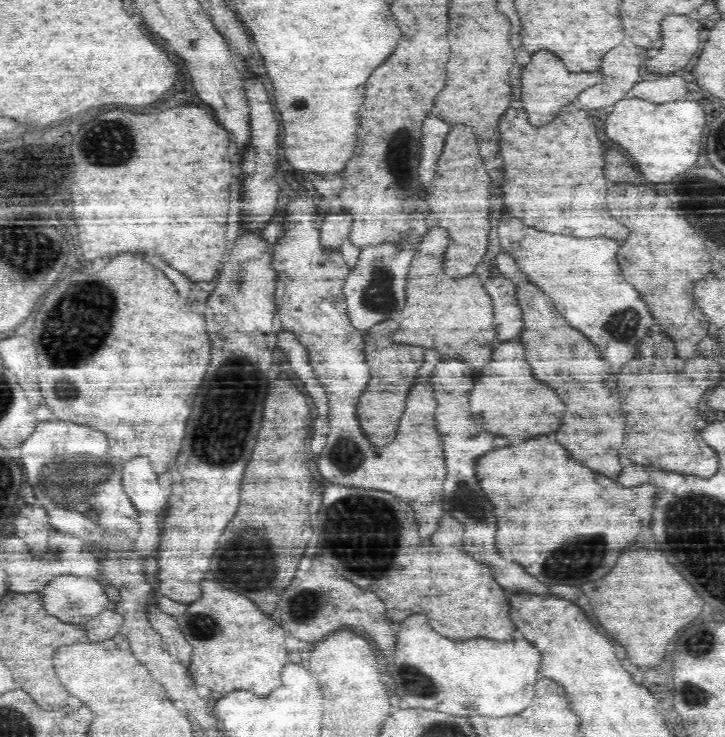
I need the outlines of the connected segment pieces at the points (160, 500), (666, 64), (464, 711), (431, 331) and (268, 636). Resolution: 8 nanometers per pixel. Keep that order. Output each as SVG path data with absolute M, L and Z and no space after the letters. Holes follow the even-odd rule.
M134 456L134 458L124 462L121 482L132 502L144 512L160 510L166 504L166 488L160 484L160 474L154 472L154 468L150 466L150 460L146 456Z
M672 13L661 20L661 35L663 41L658 49L658 54L653 58L646 58L644 65L652 76L654 72L668 74L682 66L686 66L700 50L698 42L698 22L682 16L680 13Z
M412 614L402 622L396 646L384 670L394 680L397 696L412 708L436 710L458 716L510 716L522 712L534 700L534 686L542 651L526 638L492 640L476 638L456 642L430 628L424 614Z
M432 226L422 236L405 276L405 305L399 310L399 329L393 334L393 339L400 344L417 344L428 348L436 346L442 354L448 354L441 358L460 358L474 362L472 366L484 366L490 358L490 348L484 342L486 334L478 332L494 330L491 300L488 300L484 283L478 275L451 277L446 274L443 258L448 246L448 234L447 228ZM472 340L478 340L476 346L480 348L466 346L472 344Z
M200 580L200 589L200 598L188 604L185 613L174 617L186 641L194 647L194 682L208 684L222 695L242 688L268 696L268 692L280 686L282 668L288 664L284 624L272 620L247 596L222 588L218 582Z

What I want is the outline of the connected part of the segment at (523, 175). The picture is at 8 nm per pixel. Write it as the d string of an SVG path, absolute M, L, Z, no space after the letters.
M576 102L563 104L559 110L564 112L564 114L559 113L555 116L554 120L544 124L544 126L532 126L528 122L528 112L522 110L522 108L508 108L502 118L500 118L500 132L502 132L502 138L500 138L500 154L504 158L504 184L502 184L502 192L504 192L504 198L506 198L506 206L508 208L514 208L510 210L514 216L522 218L524 224L528 226L534 226L538 230L546 230L546 232L560 232L560 234L570 234L570 236L612 236L612 238L620 238L624 240L624 236L628 236L628 230L626 226L612 218L610 212L608 212L608 204L606 204L606 178L602 174L602 144L600 144L600 132L596 132L596 120L592 120L591 112L584 112L585 109L582 109Z

